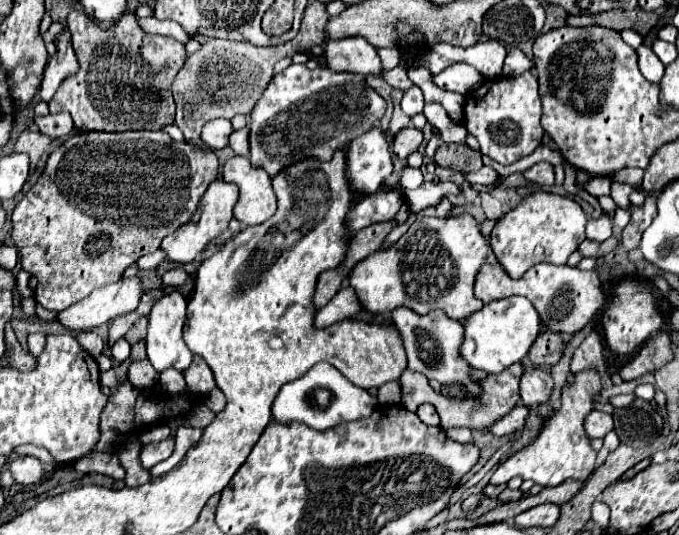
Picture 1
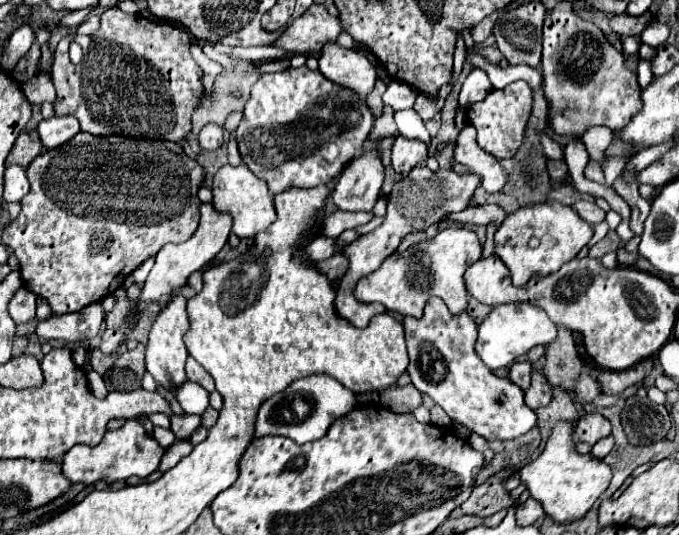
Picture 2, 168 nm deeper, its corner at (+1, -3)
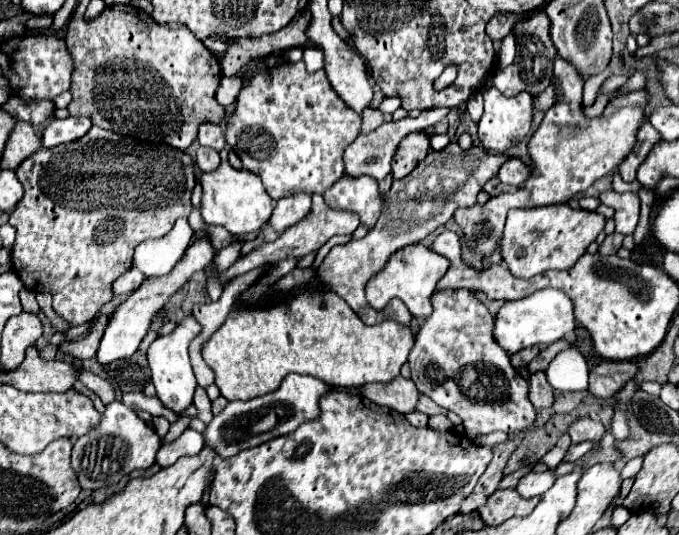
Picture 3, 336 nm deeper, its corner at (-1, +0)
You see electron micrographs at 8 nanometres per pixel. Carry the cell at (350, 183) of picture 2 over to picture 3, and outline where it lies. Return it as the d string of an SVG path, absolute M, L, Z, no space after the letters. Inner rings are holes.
M342 176L328 192L324 192L324 200L330 208L356 212L360 222L368 228L376 224L382 208L378 182L372 180L372 176Z

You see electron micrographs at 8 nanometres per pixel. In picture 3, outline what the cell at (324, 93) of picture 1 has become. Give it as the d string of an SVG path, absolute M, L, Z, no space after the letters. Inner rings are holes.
M282 62L270 70L256 74L248 88L244 88L236 100L236 110L226 122L226 142L242 160L244 168L258 174L266 186L266 192L280 200L300 192L324 194L338 178L344 176L344 150L360 134L362 116L352 112L340 96L330 88L326 72L318 70L310 74L304 62Z

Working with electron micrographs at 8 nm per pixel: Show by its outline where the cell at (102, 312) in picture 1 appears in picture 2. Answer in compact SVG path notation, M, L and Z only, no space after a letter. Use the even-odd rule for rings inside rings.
M92 303L92 307L86 307L86 311L80 313L66 313L66 315L54 315L46 321L38 321L36 325L36 337L40 339L58 339L58 341L86 341L96 337L100 331L104 319L104 311L100 303Z

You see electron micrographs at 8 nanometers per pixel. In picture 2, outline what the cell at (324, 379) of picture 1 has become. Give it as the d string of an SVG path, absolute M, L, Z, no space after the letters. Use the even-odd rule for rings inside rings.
M328 375L302 377L260 405L254 423L254 439L266 435L282 435L304 445L306 441L316 441L324 437L330 423L346 415L354 407L356 395L350 389L342 387L336 379L330 379Z

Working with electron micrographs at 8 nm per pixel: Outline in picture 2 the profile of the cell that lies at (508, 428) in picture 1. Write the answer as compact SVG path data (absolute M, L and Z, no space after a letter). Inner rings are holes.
M432 297L426 307L424 315L420 319L414 317L404 317L404 329L406 329L406 343L408 343L408 353L410 353L410 365L408 373L412 377L414 387L420 393L426 393L432 397L452 421L468 427L470 431L486 437L488 441L494 439L514 439L520 437L522 433L530 431L536 425L536 413L526 407L524 403L524 391L514 385L510 379L500 379L496 377L476 355L476 337L478 337L478 325L476 321L466 313L450 313L446 303L438 297Z

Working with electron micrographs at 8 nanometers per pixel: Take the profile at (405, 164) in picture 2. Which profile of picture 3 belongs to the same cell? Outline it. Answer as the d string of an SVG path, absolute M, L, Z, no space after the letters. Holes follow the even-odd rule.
M424 132L408 134L396 148L392 176L394 178L408 176L416 168L416 164L426 158L428 148L430 148L430 142L428 142L428 136Z

